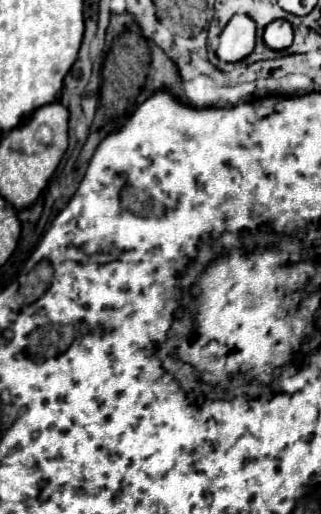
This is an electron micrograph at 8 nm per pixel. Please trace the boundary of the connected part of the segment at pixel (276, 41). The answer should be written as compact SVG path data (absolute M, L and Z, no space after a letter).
M277 19L277 21L273 21L273 23L269 23L265 27L263 39L265 39L265 45L269 49L283 51L283 49L287 49L293 43L293 29L291 29L291 25L287 21Z

